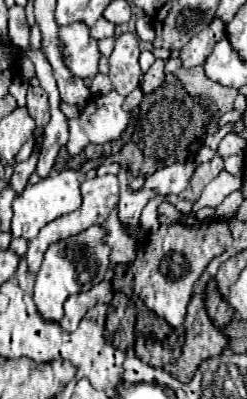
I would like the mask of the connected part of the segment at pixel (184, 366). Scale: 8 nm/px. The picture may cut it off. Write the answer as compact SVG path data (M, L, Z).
M193 295L185 319L185 345L177 361L177 379L189 383L201 361L221 355L229 339L211 323L205 311L205 295Z

